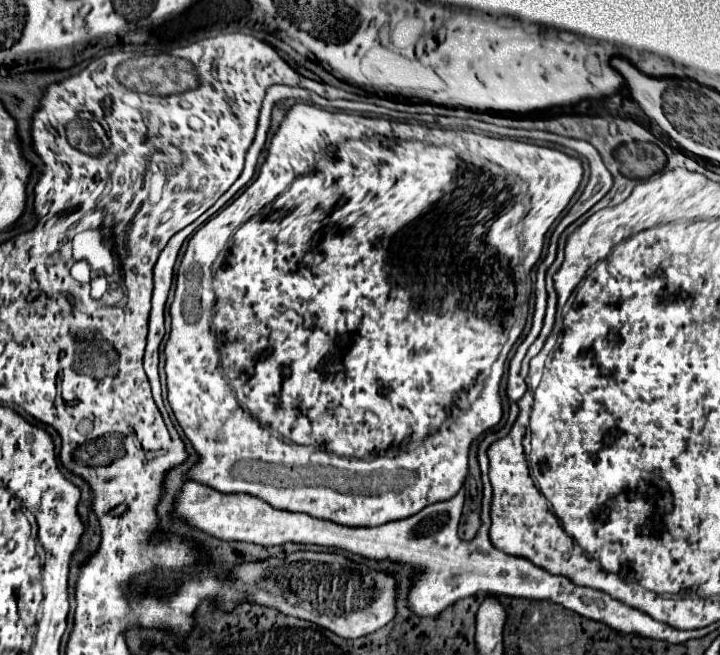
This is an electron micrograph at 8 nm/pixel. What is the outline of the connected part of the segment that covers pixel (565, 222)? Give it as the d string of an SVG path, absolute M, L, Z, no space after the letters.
M547 131L530 132L533 133L531 140L562 144L562 146L566 146L566 148L576 150L578 154L582 154L582 156L588 158L588 162L590 162L590 180L588 180L588 184L586 184L586 188L584 188L580 200L574 204L574 208L572 208L572 210L562 218L562 222L558 224L558 228L556 228L556 232L554 232L554 238L556 238L566 226L570 226L574 220L578 220L582 214L586 214L596 202L600 202L600 200L610 192L610 188L612 188L612 174L608 172L608 168L604 166L604 162L602 162L602 158L600 158L598 150L596 150L592 144L588 144L588 142L584 142L584 140L574 140L574 138L566 138L566 136L559 136Z

